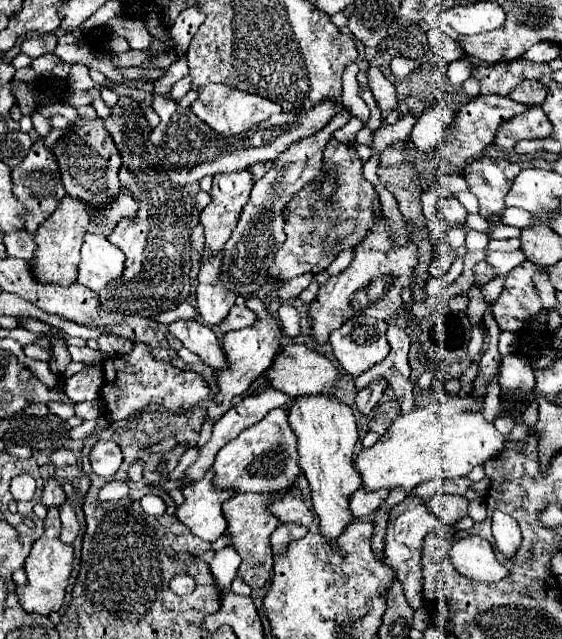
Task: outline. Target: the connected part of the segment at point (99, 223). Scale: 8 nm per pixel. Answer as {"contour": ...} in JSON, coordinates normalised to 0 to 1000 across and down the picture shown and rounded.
{"contour":[[[214,302],[189,321],[164,321],[146,311],[114,305],[107,311],[100,330],[64,362],[68,393],[64,393],[64,402],[53,408],[60,433],[68,433],[71,440],[96,440],[96,443],[110,443],[110,446],[135,440],[142,387],[149,380],[149,368],[171,365],[171,368],[192,371],[203,362],[203,355],[210,352],[214,340],[221,340],[221,336],[231,340],[238,330],[242,330],[242,315],[231,302],[224,302],[224,305]]]}

